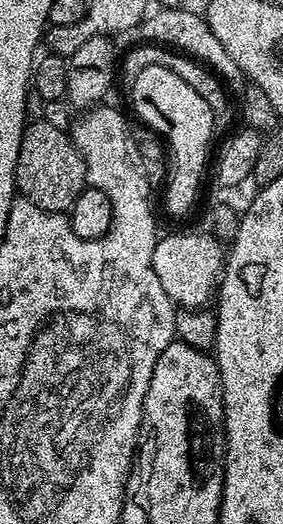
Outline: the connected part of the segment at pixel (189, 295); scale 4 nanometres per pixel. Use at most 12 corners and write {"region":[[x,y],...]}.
{"region":[[205,233],[164,234],[155,274],[173,304],[206,308],[227,253]]}

